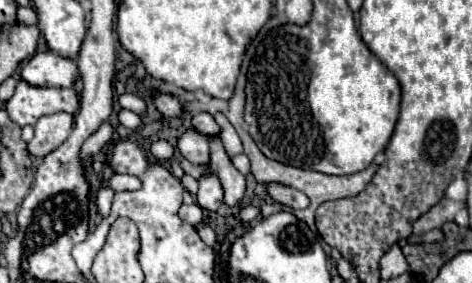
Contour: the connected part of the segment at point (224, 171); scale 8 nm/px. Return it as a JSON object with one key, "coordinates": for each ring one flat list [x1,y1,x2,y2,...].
{"coordinates":[[219,137,209,139,209,143,211,143,211,167,213,167,215,175,219,177,223,191,225,191,223,201,229,207,237,207,241,203,241,199,245,197,245,177,233,167]]}

